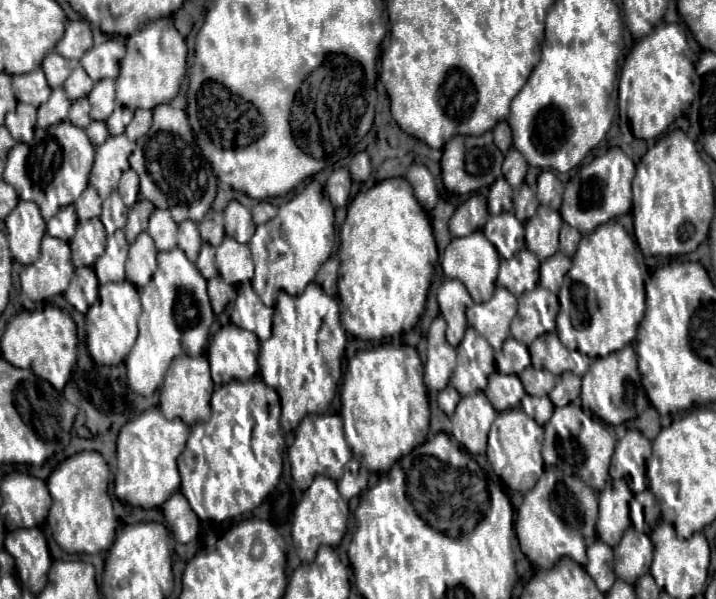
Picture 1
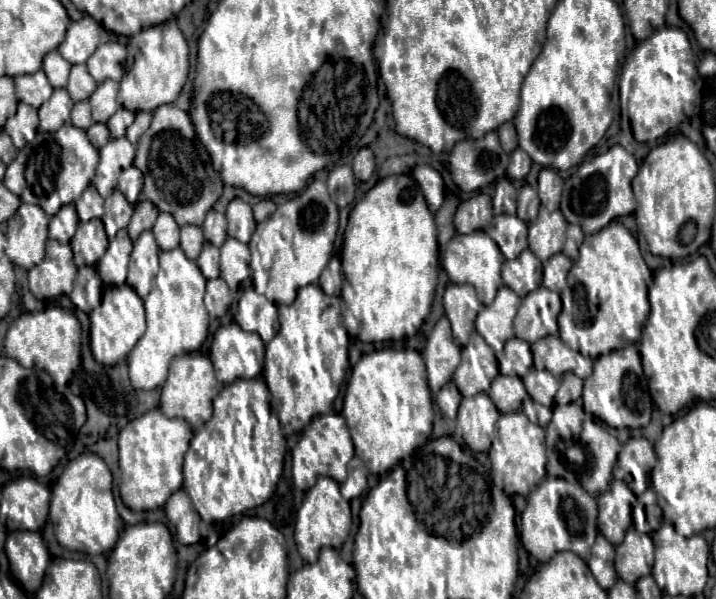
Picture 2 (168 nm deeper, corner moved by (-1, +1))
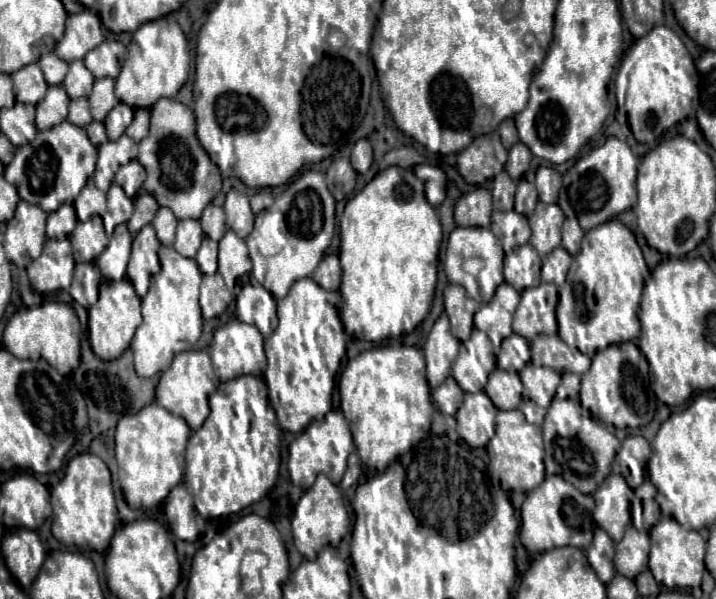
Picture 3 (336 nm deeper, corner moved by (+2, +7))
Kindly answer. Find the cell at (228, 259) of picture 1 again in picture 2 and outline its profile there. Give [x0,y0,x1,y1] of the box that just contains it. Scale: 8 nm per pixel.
[220,238,250,292]

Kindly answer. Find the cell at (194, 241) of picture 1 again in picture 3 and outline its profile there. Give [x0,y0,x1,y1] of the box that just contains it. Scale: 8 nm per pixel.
[173,220,203,258]

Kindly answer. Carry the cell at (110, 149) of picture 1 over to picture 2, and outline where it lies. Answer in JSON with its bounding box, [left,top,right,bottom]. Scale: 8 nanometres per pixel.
[94,138,136,198]

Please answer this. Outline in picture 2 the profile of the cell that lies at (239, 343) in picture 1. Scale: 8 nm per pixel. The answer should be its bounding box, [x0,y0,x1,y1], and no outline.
[210,322,264,384]

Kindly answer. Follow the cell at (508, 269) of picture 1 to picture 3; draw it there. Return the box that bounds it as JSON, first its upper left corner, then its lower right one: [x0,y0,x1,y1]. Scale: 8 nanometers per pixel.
[505,244,541,292]

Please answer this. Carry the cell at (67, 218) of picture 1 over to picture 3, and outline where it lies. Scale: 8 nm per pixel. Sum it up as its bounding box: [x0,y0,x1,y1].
[47,204,77,238]

